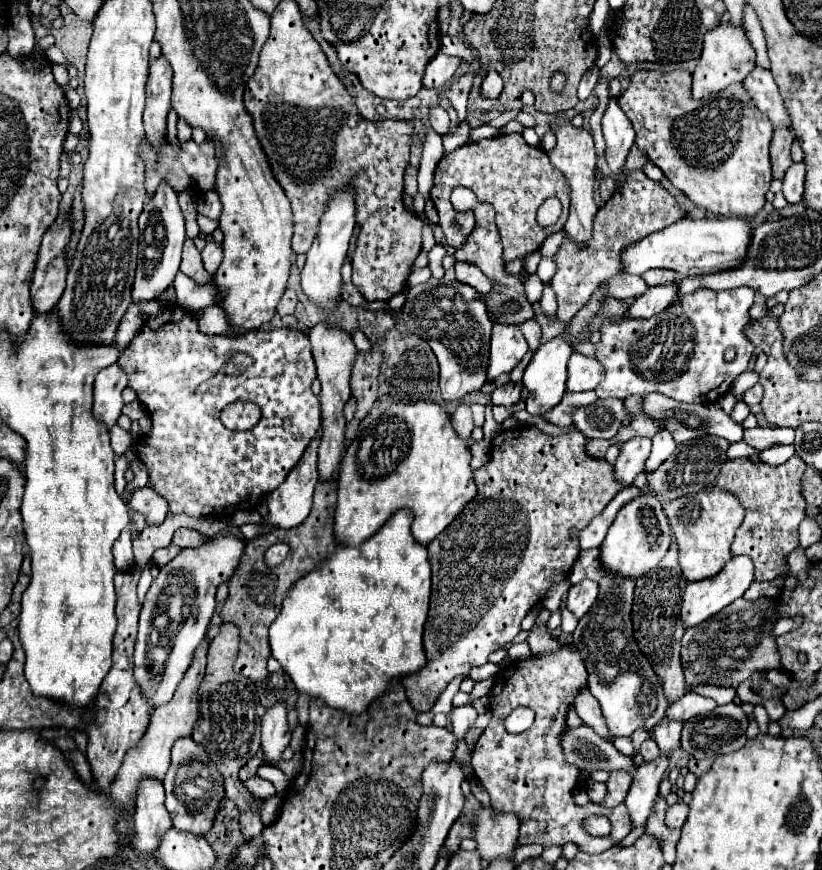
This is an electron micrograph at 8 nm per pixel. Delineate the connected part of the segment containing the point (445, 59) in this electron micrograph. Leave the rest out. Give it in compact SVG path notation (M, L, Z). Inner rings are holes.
M437 53L435 59L431 59L431 63L427 65L427 71L423 77L423 87L437 89L437 87L445 85L455 75L459 65L461 65L459 57L449 57L449 55Z

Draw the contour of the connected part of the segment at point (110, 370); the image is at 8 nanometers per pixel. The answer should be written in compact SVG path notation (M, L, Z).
M117 363L101 369L95 377L93 413L103 423L107 423L107 427L113 427L121 415L121 409L125 405L121 399L121 391L125 387L127 387L127 375Z

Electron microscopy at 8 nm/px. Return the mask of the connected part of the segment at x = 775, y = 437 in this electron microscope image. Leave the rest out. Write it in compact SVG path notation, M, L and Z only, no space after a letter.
M755 427L745 429L745 443L749 443L753 449L763 451L773 445L787 445L793 443L795 431L789 427Z

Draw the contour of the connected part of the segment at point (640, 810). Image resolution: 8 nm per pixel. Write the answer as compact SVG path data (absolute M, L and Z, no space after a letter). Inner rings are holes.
M661 753L657 759L643 761L637 767L637 771L633 775L633 783L629 787L629 793L625 797L625 805L629 809L633 827L639 827L647 821L647 817L653 809L655 797L659 793L659 783L669 767L669 761L671 761L671 755Z

